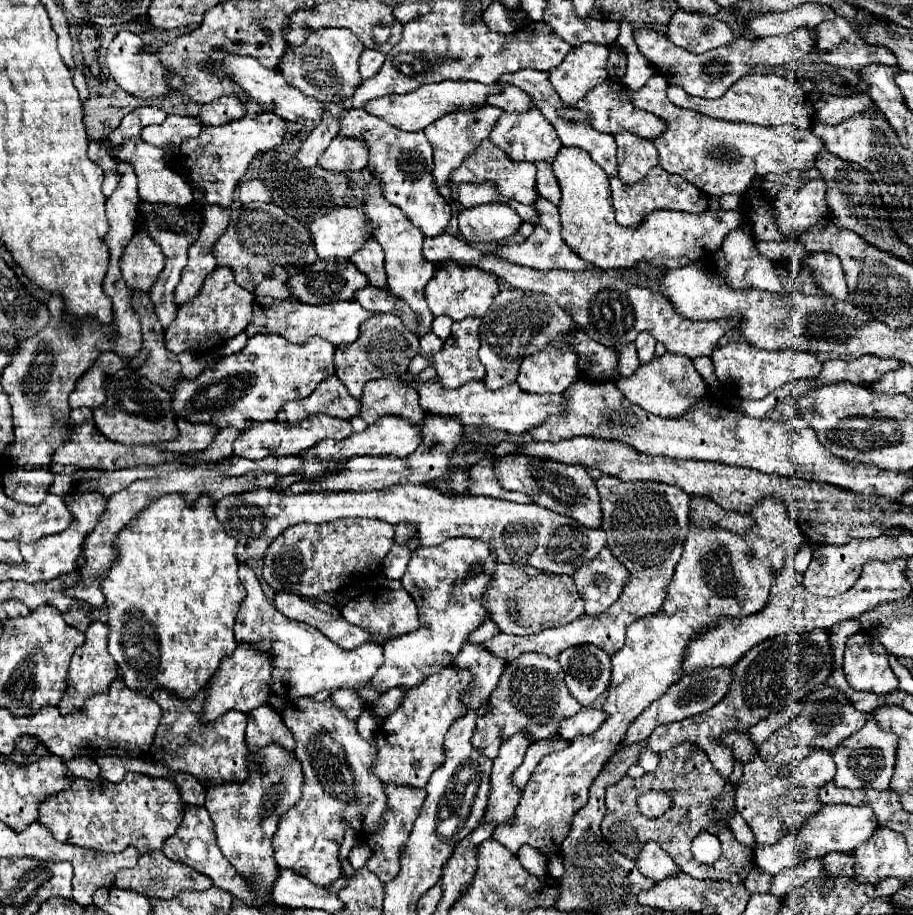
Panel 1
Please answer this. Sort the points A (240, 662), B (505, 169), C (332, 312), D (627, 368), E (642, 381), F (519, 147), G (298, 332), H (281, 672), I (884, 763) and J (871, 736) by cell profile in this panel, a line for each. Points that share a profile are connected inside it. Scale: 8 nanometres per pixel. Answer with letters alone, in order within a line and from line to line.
A
B
C G
D
E
F
H
I J

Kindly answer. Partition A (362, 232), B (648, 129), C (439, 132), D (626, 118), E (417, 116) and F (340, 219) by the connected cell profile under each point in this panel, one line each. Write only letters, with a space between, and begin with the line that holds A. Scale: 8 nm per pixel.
A F
B D
C
E

